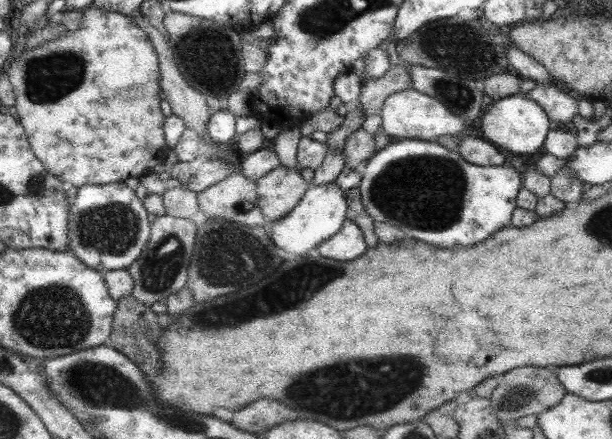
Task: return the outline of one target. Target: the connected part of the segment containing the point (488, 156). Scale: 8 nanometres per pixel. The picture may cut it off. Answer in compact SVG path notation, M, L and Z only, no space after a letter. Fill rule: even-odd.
M468 133L462 136L458 142L456 152L461 155L466 162L477 164L478 166L500 166L504 164L504 156L500 154L498 148L483 141L482 138Z

